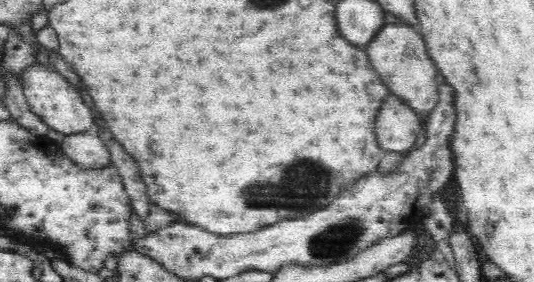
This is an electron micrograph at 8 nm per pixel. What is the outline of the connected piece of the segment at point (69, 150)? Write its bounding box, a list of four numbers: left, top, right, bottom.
[60,131,111,171]

